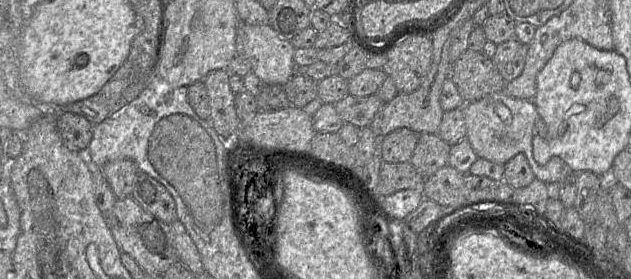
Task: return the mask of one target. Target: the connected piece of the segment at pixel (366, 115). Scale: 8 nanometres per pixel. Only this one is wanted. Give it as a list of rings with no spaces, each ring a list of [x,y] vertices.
[[[348,94],[334,106],[344,123],[352,124],[361,129],[370,126],[384,104],[387,103],[383,103],[375,94],[364,97]]]

